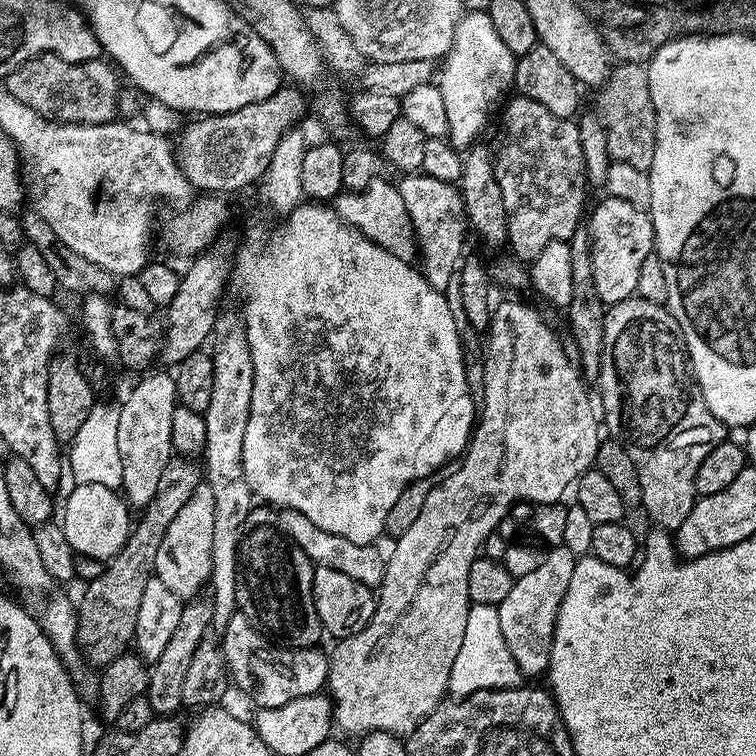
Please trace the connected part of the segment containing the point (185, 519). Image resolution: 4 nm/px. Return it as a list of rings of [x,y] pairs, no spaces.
[[[201,482],[194,494],[190,495],[190,500],[186,502],[182,510],[174,517],[174,522],[166,529],[163,535],[162,546],[158,549],[155,569],[155,579],[161,580],[174,594],[178,594],[181,601],[187,602],[199,597],[200,592],[205,591],[206,585],[212,578],[212,551],[214,550],[214,493],[206,482]]]

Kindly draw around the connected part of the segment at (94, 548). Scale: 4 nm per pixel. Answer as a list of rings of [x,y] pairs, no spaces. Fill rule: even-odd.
[[[96,483],[76,484],[64,506],[62,527],[76,554],[111,561],[127,542],[132,529],[131,509],[127,501],[113,488]]]

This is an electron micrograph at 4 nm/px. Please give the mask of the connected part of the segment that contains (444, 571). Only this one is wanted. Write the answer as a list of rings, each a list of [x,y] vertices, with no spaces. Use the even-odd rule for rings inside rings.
[[[504,300],[492,309],[492,321],[488,323],[486,333],[486,351],[484,354],[484,394],[478,408],[478,419],[475,421],[472,438],[468,447],[462,453],[462,459],[455,465],[456,469],[445,478],[441,484],[432,484],[428,490],[426,502],[422,502],[422,510],[418,518],[400,536],[395,537],[392,556],[387,557],[384,566],[384,580],[380,583],[376,598],[376,612],[370,622],[360,632],[353,636],[345,636],[339,641],[336,649],[331,649],[328,657],[327,695],[332,697],[332,718],[337,729],[349,732],[353,738],[359,738],[366,732],[392,732],[401,738],[407,737],[420,723],[441,704],[448,692],[450,666],[454,666],[454,658],[458,658],[458,649],[462,646],[462,634],[466,634],[466,614],[470,607],[468,591],[466,590],[466,574],[469,564],[481,555],[484,539],[501,527],[500,519],[508,512],[511,504],[519,500],[532,500],[533,505],[554,504],[561,499],[564,491],[571,489],[587,468],[596,463],[596,451],[602,439],[602,428],[598,423],[598,416],[592,413],[594,400],[588,397],[585,381],[578,371],[577,365],[560,349],[558,341],[552,337],[550,329],[544,325],[544,320],[528,304],[519,304],[516,300]]]

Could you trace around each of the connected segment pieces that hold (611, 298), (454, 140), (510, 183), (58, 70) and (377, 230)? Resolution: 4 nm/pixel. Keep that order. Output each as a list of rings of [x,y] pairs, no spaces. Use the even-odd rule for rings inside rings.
[[[605,195],[603,199],[597,202],[592,217],[591,212],[587,217],[586,243],[592,254],[594,290],[598,290],[598,298],[605,306],[611,306],[635,293],[642,262],[653,255],[654,237],[652,218],[647,211],[636,209],[629,202],[610,195]]]
[[[465,11],[454,30],[454,42],[448,55],[443,57],[444,69],[438,72],[438,87],[442,103],[446,105],[446,139],[453,148],[467,150],[477,141],[476,135],[487,126],[492,111],[494,116],[498,105],[516,83],[517,59],[514,53],[506,50],[502,38],[498,38],[498,30],[494,30],[494,22],[490,22],[487,11]]]
[[[519,94],[503,108],[499,113],[500,137],[492,156],[494,178],[505,203],[507,247],[512,247],[511,255],[517,261],[530,262],[550,242],[571,241],[576,227],[581,227],[586,173],[580,125],[575,119],[550,114],[546,106],[538,106],[538,102]]]
[[[46,52],[9,73],[4,79],[4,90],[47,120],[61,124],[111,124],[117,119],[116,103],[120,100],[115,75],[113,65],[103,59],[71,64]]]
[[[387,179],[375,180],[361,192],[343,191],[334,201],[334,210],[352,228],[357,228],[361,236],[381,244],[390,254],[412,262],[417,259],[418,245],[416,234],[412,230],[410,214],[402,202],[402,194],[395,183],[388,184]]]

